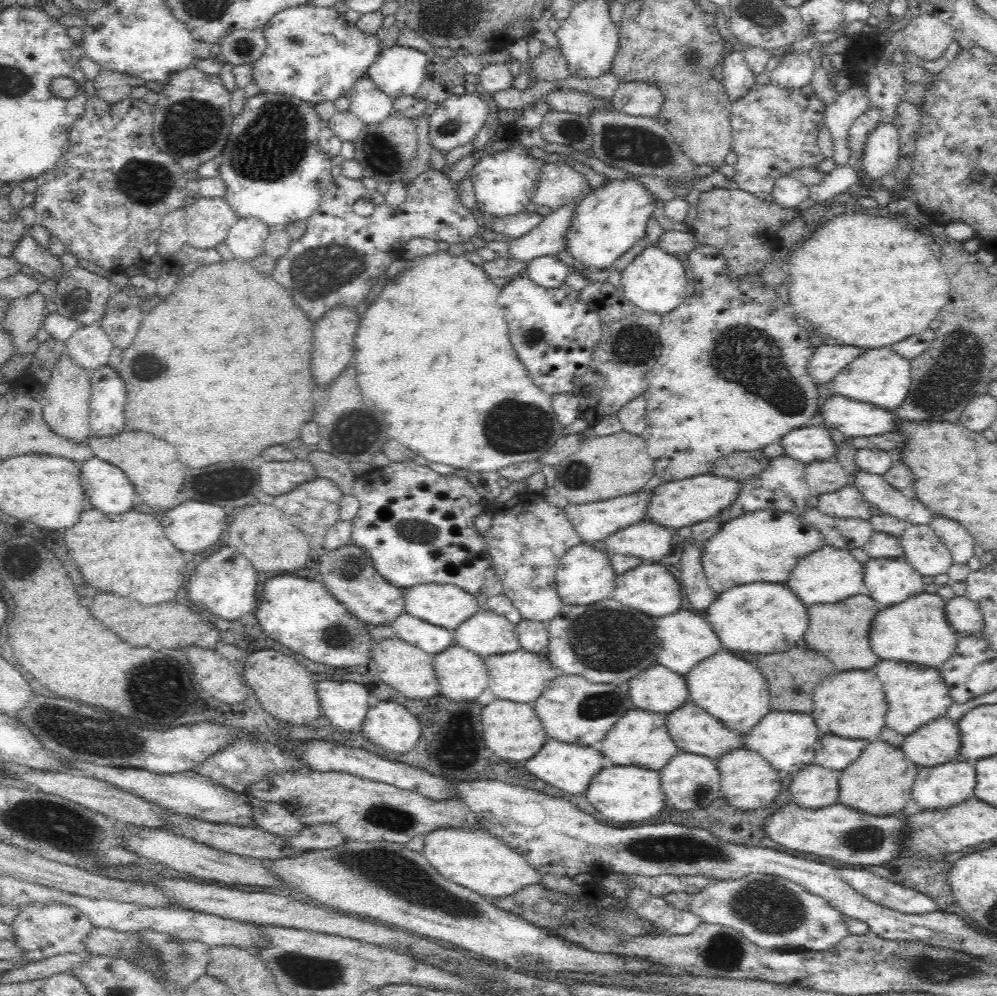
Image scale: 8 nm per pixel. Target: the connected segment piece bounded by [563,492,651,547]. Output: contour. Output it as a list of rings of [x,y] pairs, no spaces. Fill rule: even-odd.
[[[639,492],[632,496],[620,496],[602,502],[590,502],[587,504],[568,504],[564,509],[566,519],[572,524],[574,533],[580,537],[580,542],[586,546],[598,546],[604,542],[611,534],[632,526],[641,521],[645,521],[645,511],[650,501],[649,492]]]

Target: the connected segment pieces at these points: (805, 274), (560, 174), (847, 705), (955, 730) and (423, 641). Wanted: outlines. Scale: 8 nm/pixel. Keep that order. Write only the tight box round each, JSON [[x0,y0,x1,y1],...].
[[788,212,949,348],[533,163,594,210],[810,670,886,742],[901,716,960,767],[392,613,455,656]]

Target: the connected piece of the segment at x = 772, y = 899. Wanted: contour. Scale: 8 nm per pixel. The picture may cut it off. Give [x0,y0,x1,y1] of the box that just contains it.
[662,874,871,953]

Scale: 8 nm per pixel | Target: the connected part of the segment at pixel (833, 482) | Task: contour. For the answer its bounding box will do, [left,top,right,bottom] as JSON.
[805,459,848,496]

